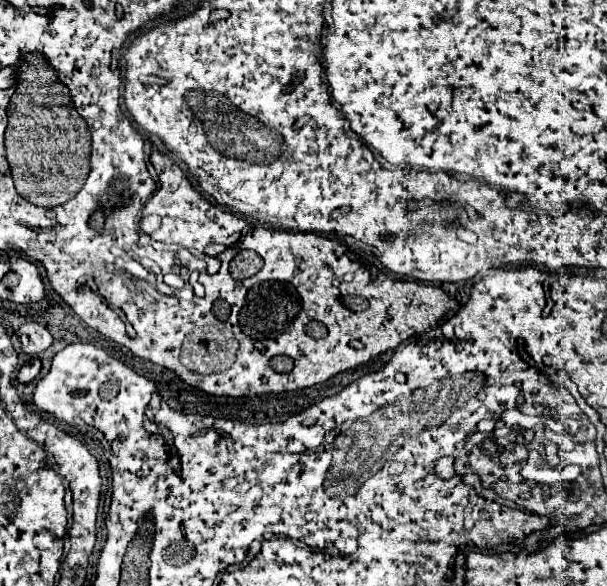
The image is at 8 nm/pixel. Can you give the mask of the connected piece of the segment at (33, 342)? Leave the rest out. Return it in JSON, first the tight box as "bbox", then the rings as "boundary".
{"bbox":[18,322,52,356],"boundary":[[[38,322],[22,324],[20,330],[18,330],[18,336],[20,336],[20,342],[22,342],[22,350],[30,356],[44,352],[52,344],[52,334],[44,326],[40,326]]]}

